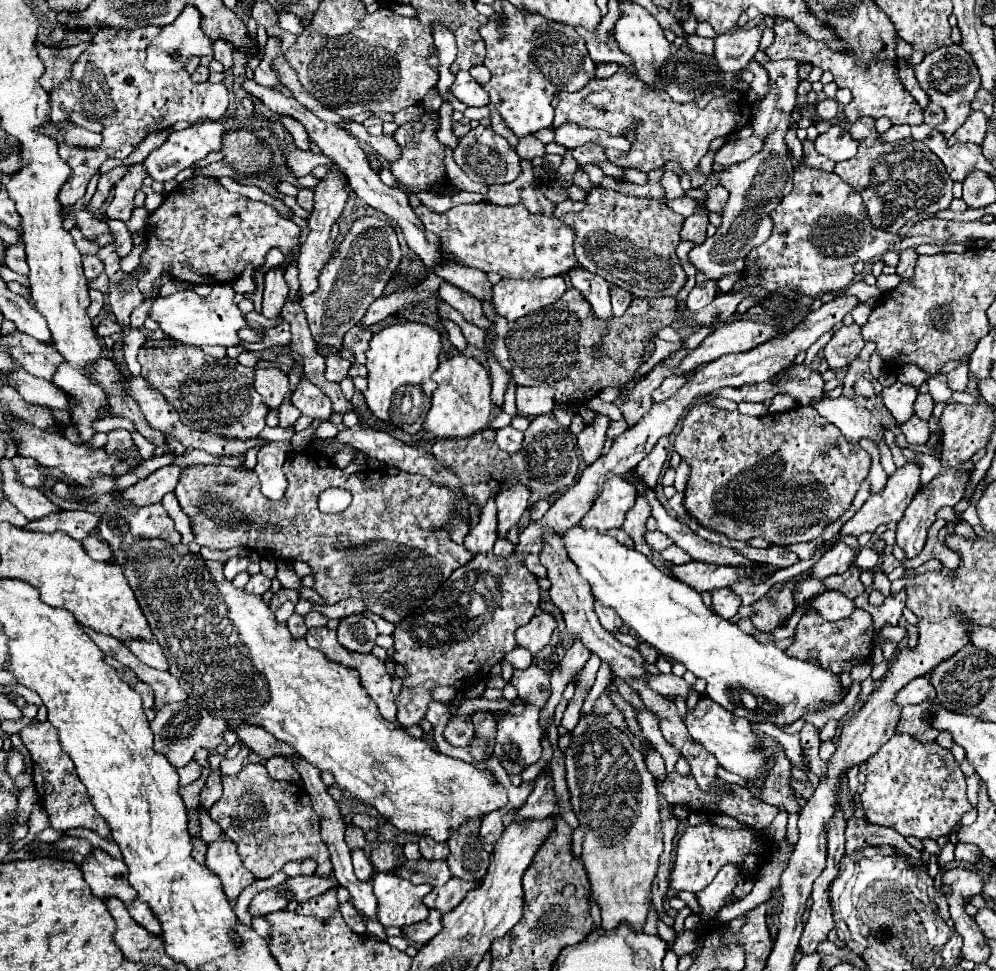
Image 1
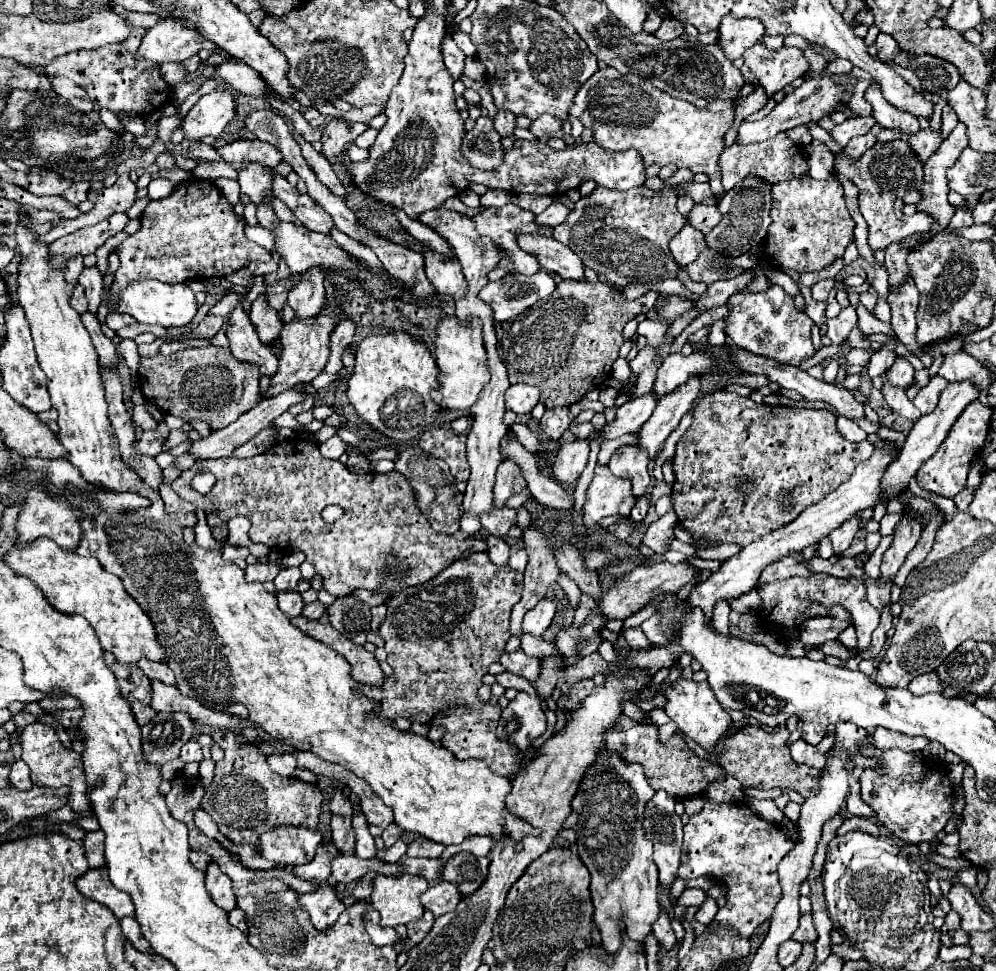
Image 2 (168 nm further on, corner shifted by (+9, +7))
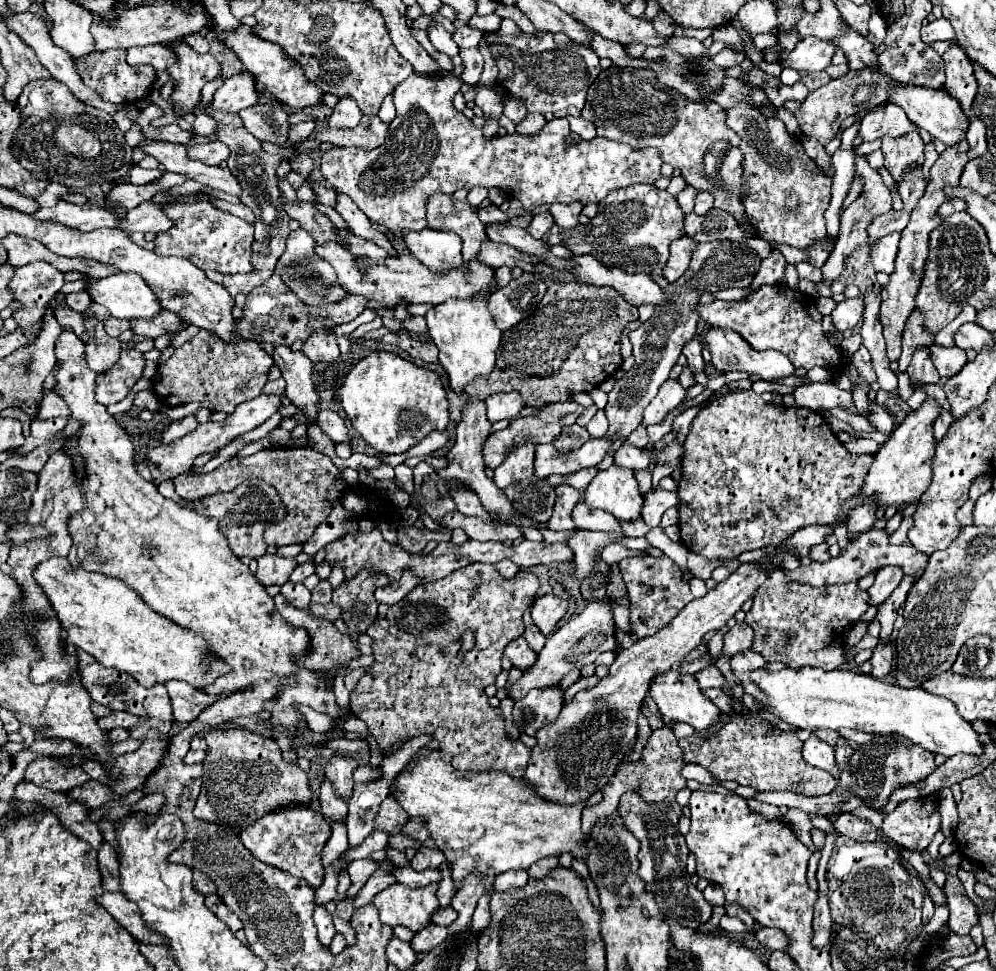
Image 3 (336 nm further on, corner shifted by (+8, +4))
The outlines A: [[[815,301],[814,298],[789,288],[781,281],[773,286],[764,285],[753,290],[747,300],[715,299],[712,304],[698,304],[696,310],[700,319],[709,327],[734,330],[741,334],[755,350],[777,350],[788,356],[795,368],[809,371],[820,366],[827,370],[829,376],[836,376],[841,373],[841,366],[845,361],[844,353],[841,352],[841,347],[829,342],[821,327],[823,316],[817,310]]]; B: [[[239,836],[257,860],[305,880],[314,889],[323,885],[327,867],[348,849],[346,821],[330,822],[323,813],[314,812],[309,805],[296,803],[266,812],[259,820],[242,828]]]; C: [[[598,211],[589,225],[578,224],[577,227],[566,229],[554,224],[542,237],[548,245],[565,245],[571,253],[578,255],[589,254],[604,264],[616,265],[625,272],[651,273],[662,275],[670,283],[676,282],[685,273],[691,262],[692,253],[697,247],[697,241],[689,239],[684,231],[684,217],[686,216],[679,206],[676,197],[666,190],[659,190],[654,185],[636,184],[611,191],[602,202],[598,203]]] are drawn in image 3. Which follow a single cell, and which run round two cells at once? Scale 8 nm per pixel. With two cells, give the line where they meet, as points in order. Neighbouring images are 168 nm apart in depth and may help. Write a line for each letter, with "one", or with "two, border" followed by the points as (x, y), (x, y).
A: one
B: two, border (330, 822), (331, 832), (321, 851), (321, 862), (326, 868)
C: two, border (684, 235), (678, 237), (669, 246), (669, 255), (662, 267), (662, 274)

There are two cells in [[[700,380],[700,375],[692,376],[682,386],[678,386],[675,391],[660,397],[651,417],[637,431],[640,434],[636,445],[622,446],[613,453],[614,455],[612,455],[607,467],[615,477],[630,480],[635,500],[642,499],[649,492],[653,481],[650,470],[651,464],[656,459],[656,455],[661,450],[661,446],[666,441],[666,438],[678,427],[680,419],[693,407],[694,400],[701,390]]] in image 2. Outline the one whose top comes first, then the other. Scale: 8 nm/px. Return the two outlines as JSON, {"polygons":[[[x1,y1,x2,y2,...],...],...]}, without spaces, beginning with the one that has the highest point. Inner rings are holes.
{"polygons":[[[700,375,692,376,675,391,660,397,648,421,641,425,636,448,644,449,652,464,666,438,676,429,685,413,693,407,701,390]],[[629,445,620,447,613,454,607,466,610,472,615,477,630,480,635,500,645,497,653,481,647,452,636,448,636,445]]]}

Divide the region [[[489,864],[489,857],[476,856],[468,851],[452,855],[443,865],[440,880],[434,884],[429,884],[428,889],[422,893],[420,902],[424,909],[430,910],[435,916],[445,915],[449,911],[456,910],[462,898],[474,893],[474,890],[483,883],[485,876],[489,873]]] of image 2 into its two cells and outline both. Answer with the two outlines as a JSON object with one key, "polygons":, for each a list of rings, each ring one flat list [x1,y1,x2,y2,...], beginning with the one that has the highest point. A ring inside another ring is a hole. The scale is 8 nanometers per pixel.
{"polygons":[[[468,851,456,853,441,870,441,880,456,884,460,894,467,897,474,893,489,873,489,857,476,856]],[[438,880,429,884,428,889,422,893,420,902,425,910,430,910,435,916,445,915,456,910,463,896,456,884]]]}

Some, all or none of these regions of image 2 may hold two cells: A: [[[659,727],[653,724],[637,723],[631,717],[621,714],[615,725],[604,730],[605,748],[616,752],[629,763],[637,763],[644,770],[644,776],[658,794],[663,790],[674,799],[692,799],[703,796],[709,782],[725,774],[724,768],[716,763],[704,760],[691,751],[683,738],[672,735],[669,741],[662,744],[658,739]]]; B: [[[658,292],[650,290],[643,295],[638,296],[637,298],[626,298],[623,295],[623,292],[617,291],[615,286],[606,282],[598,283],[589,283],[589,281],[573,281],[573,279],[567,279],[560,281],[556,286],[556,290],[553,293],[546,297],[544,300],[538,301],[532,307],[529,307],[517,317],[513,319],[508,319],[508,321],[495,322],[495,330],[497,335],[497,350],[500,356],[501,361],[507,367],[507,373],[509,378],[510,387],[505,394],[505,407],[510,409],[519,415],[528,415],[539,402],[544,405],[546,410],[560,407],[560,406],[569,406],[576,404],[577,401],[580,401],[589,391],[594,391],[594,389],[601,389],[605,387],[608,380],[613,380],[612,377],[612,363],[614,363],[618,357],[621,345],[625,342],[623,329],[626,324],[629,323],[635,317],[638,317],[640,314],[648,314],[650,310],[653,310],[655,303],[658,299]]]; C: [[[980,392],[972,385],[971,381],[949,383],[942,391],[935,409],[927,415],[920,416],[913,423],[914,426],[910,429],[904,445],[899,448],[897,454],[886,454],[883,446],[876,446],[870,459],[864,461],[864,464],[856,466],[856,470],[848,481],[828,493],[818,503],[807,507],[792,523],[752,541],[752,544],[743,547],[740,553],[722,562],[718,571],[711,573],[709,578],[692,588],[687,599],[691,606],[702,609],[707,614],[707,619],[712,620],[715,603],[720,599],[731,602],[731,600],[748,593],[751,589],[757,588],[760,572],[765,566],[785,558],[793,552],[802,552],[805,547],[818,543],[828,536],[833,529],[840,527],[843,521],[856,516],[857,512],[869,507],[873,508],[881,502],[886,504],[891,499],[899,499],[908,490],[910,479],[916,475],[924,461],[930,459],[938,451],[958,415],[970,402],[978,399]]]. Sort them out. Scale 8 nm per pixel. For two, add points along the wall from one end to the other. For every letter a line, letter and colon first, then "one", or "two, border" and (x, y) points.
A: one
B: two, border (511, 384), (524, 382), (533, 385), (538, 390), (539, 401)
C: two, border (895, 454), (879, 478), (879, 496), (881, 501)

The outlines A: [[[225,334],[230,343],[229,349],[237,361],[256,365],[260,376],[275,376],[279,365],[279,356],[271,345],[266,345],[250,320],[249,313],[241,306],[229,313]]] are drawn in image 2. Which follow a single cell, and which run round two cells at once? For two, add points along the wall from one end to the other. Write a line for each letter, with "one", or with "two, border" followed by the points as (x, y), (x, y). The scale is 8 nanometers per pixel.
A: one

